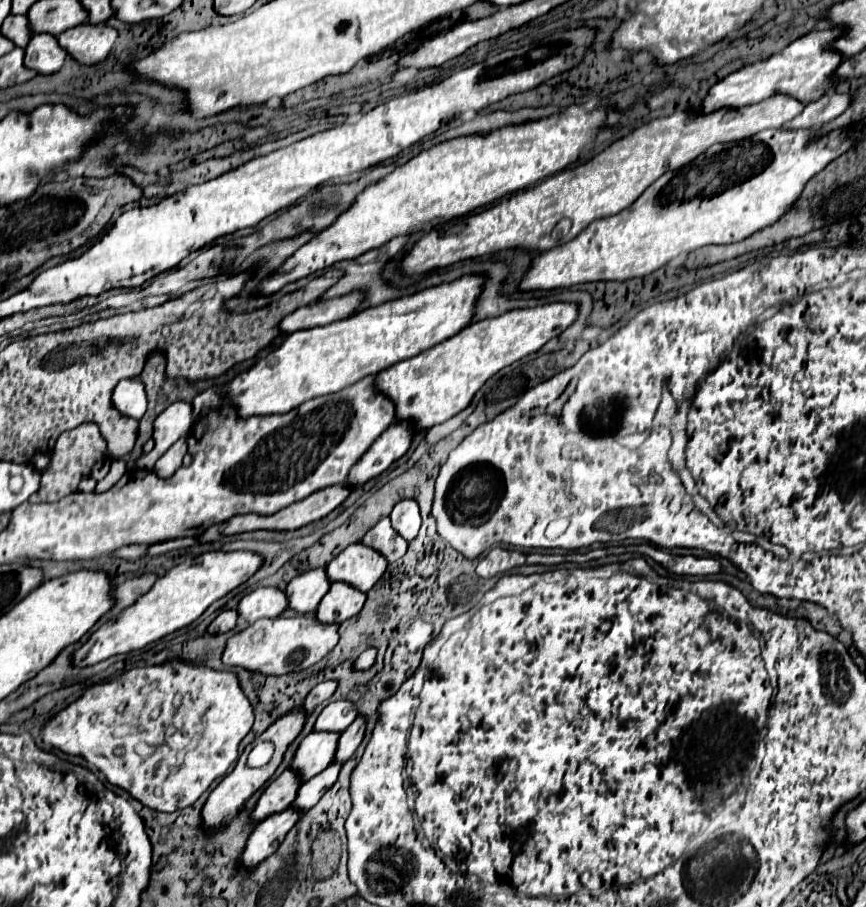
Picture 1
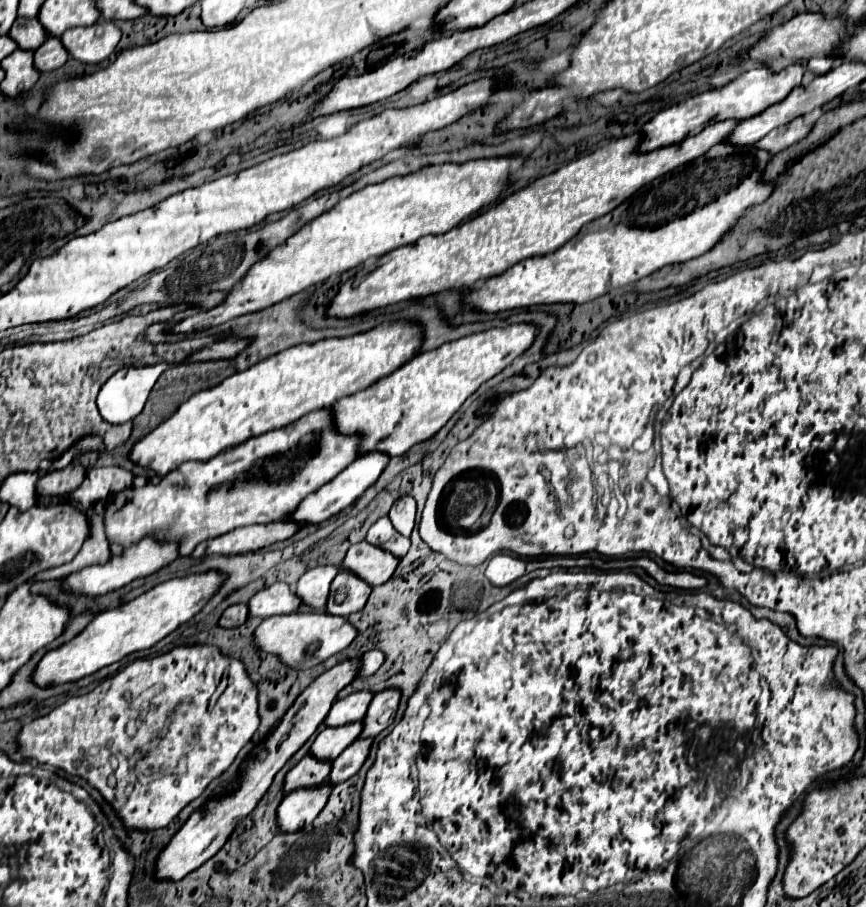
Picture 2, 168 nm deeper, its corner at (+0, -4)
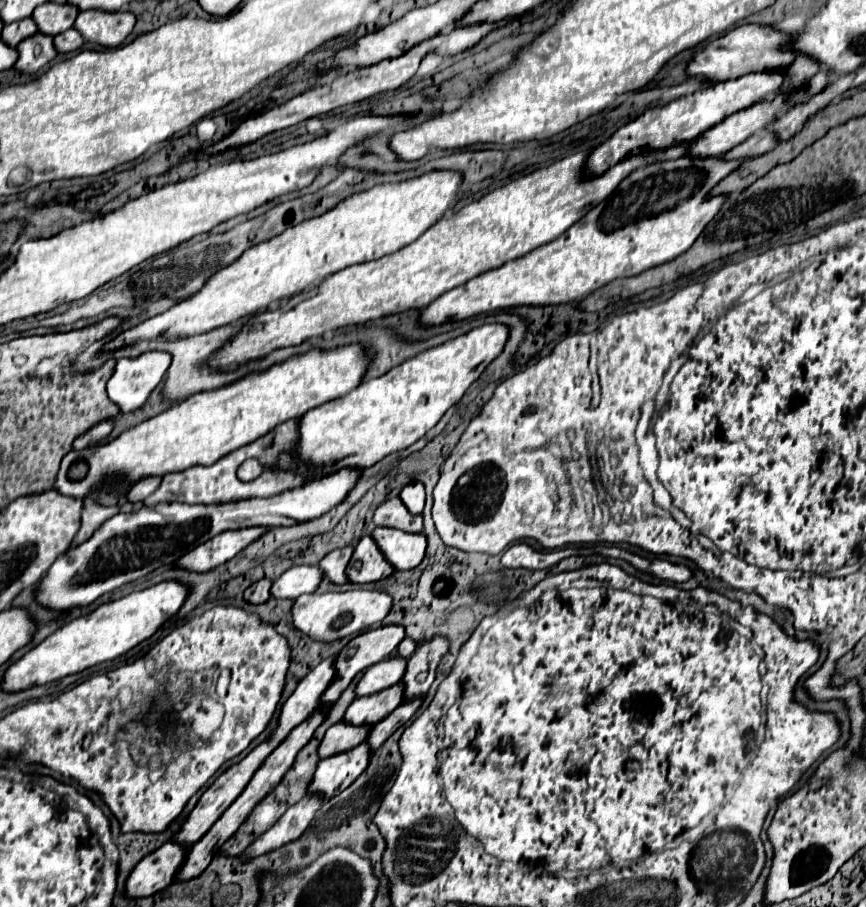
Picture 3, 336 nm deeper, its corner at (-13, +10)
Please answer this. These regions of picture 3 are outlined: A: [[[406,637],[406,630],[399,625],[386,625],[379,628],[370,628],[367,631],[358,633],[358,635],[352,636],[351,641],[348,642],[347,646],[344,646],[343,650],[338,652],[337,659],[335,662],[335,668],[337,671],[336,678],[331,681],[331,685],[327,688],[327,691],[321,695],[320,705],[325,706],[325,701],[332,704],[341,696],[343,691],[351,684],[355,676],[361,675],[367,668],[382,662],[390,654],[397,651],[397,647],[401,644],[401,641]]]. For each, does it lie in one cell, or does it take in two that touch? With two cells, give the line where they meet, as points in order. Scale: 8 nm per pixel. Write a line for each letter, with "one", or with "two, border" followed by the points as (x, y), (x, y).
A: one

